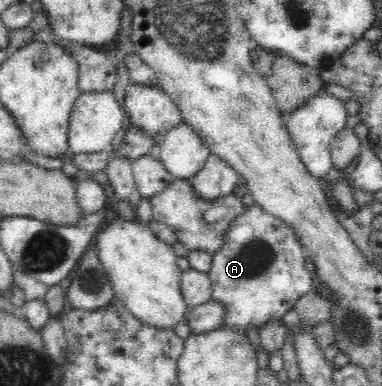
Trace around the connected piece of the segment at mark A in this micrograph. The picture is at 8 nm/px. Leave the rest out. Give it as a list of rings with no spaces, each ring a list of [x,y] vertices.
[[[254,203],[247,206],[227,227],[224,242],[212,254],[208,271],[211,278],[212,299],[227,308],[225,326],[243,330],[249,325],[259,329],[270,319],[279,319],[301,295],[317,293],[312,269],[306,265],[303,244],[295,228]]]

